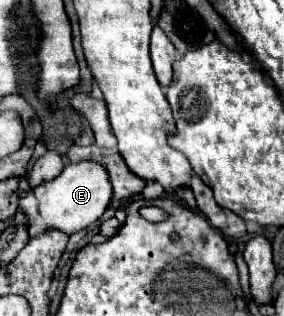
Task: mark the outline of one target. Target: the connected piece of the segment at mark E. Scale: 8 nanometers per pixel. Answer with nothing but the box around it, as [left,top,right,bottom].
[20,160,112,236]

